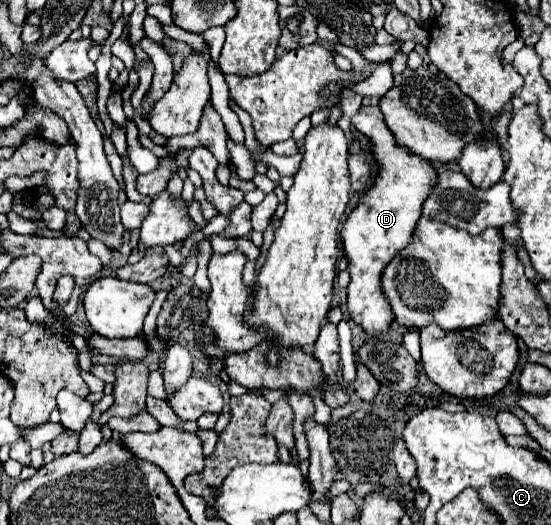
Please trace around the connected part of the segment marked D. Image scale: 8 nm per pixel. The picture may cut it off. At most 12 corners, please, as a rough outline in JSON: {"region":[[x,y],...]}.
{"region":[[379,107],[351,121],[381,171],[341,231],[347,309],[367,335],[393,311],[381,275],[409,245],[435,185]]}

